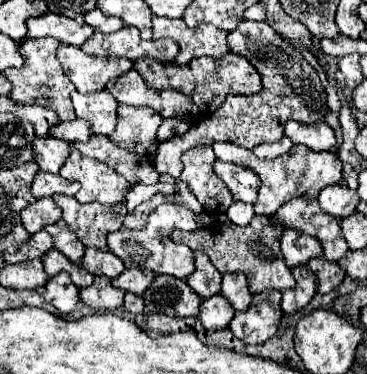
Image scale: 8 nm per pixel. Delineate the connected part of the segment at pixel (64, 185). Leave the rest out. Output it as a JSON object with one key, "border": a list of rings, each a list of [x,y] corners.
{"border":[[[38,171],[36,177],[34,177],[34,183],[32,183],[32,195],[36,199],[42,199],[42,197],[48,197],[48,195],[56,195],[56,193],[76,195],[76,189],[72,189],[72,181],[66,181],[60,175]]]}

